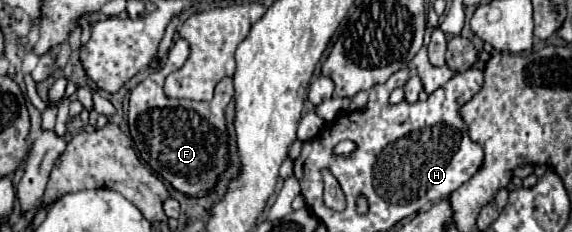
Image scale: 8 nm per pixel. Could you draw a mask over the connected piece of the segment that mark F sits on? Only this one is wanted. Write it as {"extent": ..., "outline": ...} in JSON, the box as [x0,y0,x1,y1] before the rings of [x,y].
{"extent":[129,38,233,196],"outline":[[[179,38],[171,48],[167,62],[159,72],[149,74],[131,90],[129,98],[129,130],[131,138],[141,154],[141,158],[165,180],[173,184],[175,190],[187,196],[203,196],[213,186],[217,176],[227,166],[227,130],[223,102],[229,104],[233,98],[233,80],[223,78],[215,96],[209,102],[193,100],[171,100],[163,94],[165,78],[179,70],[189,58],[190,49],[183,38]]]}

